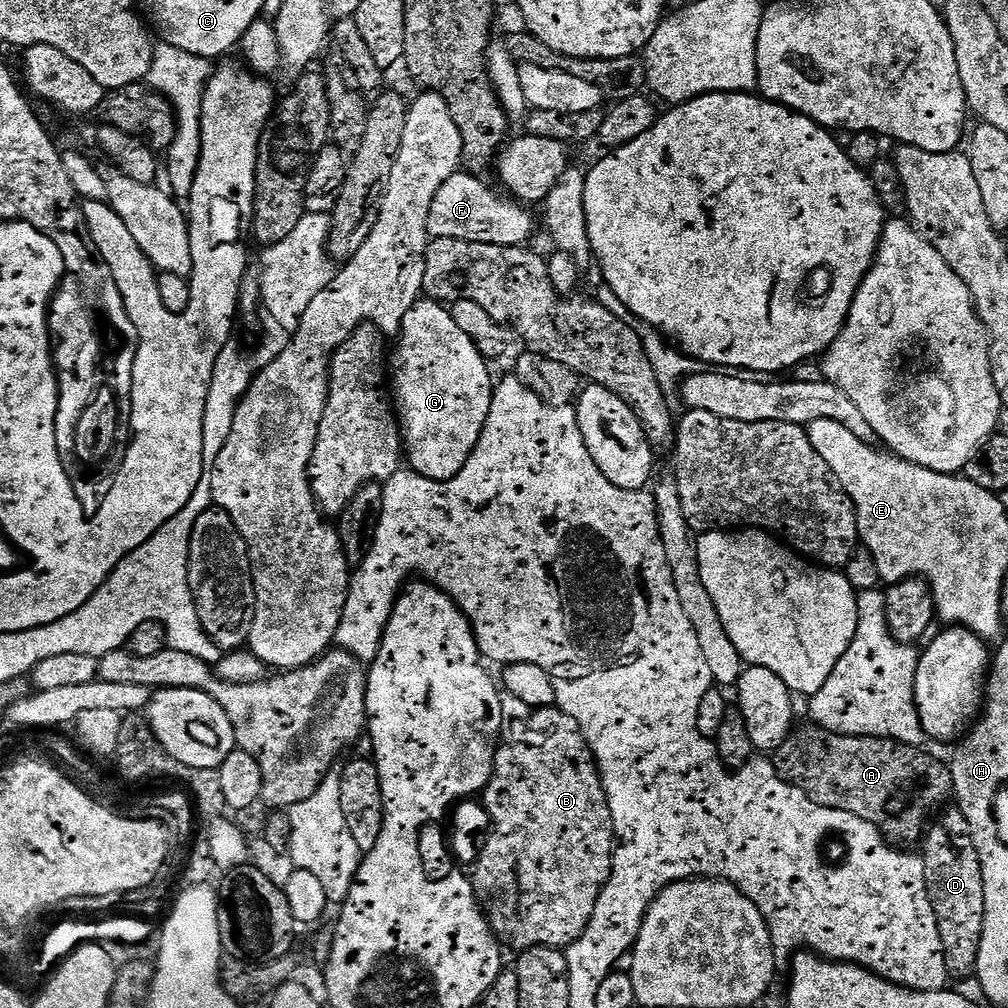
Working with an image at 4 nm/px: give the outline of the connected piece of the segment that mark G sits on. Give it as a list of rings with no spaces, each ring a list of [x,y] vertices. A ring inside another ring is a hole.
[[[421,298],[417,300],[414,306],[410,306],[410,310],[406,310],[406,318],[402,318],[402,326],[398,333],[398,341],[400,340],[400,349],[396,352],[396,368],[391,373],[390,380],[394,385],[394,407],[398,413],[400,421],[400,430],[402,439],[406,449],[406,460],[411,471],[418,473],[420,476],[425,476],[431,480],[449,480],[457,476],[466,466],[466,462],[470,458],[470,454],[476,449],[478,438],[484,429],[484,423],[489,414],[489,408],[492,405],[492,393],[494,391],[494,379],[488,373],[489,361],[480,353],[478,346],[470,338],[470,334],[465,334],[458,327],[458,322],[454,322],[451,311],[441,301],[431,298]]]

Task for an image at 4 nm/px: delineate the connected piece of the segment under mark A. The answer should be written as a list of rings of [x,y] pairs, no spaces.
[[[819,726],[797,727],[774,753],[776,773],[787,782],[802,790],[818,806],[834,810],[847,810],[858,818],[870,822],[893,845],[912,844],[925,835],[928,807],[949,795],[950,784],[946,777],[950,768],[939,764],[932,756],[920,752],[919,747],[898,744],[881,736],[843,736]]]

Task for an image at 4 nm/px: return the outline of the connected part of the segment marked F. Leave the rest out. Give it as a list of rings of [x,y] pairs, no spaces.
[[[457,172],[441,186],[438,194],[434,194],[428,219],[429,237],[458,238],[515,248],[527,245],[532,236],[532,216],[528,213],[531,211],[515,199],[499,200],[478,177],[467,176],[466,172]]]

